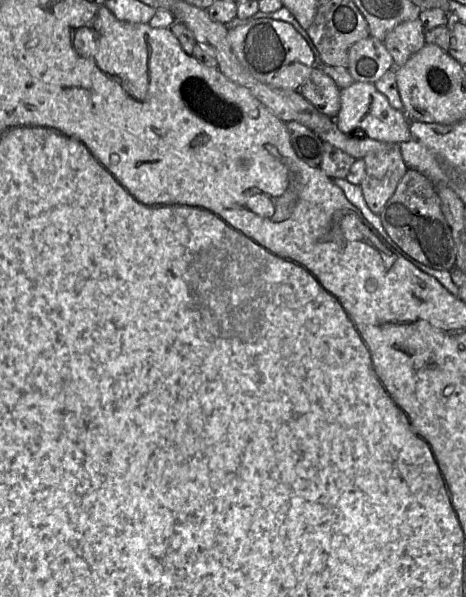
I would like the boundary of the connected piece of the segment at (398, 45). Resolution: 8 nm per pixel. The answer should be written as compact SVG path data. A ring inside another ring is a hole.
M418 18L395 26L384 38L384 44L393 58L394 68L403 66L425 45L425 30Z

